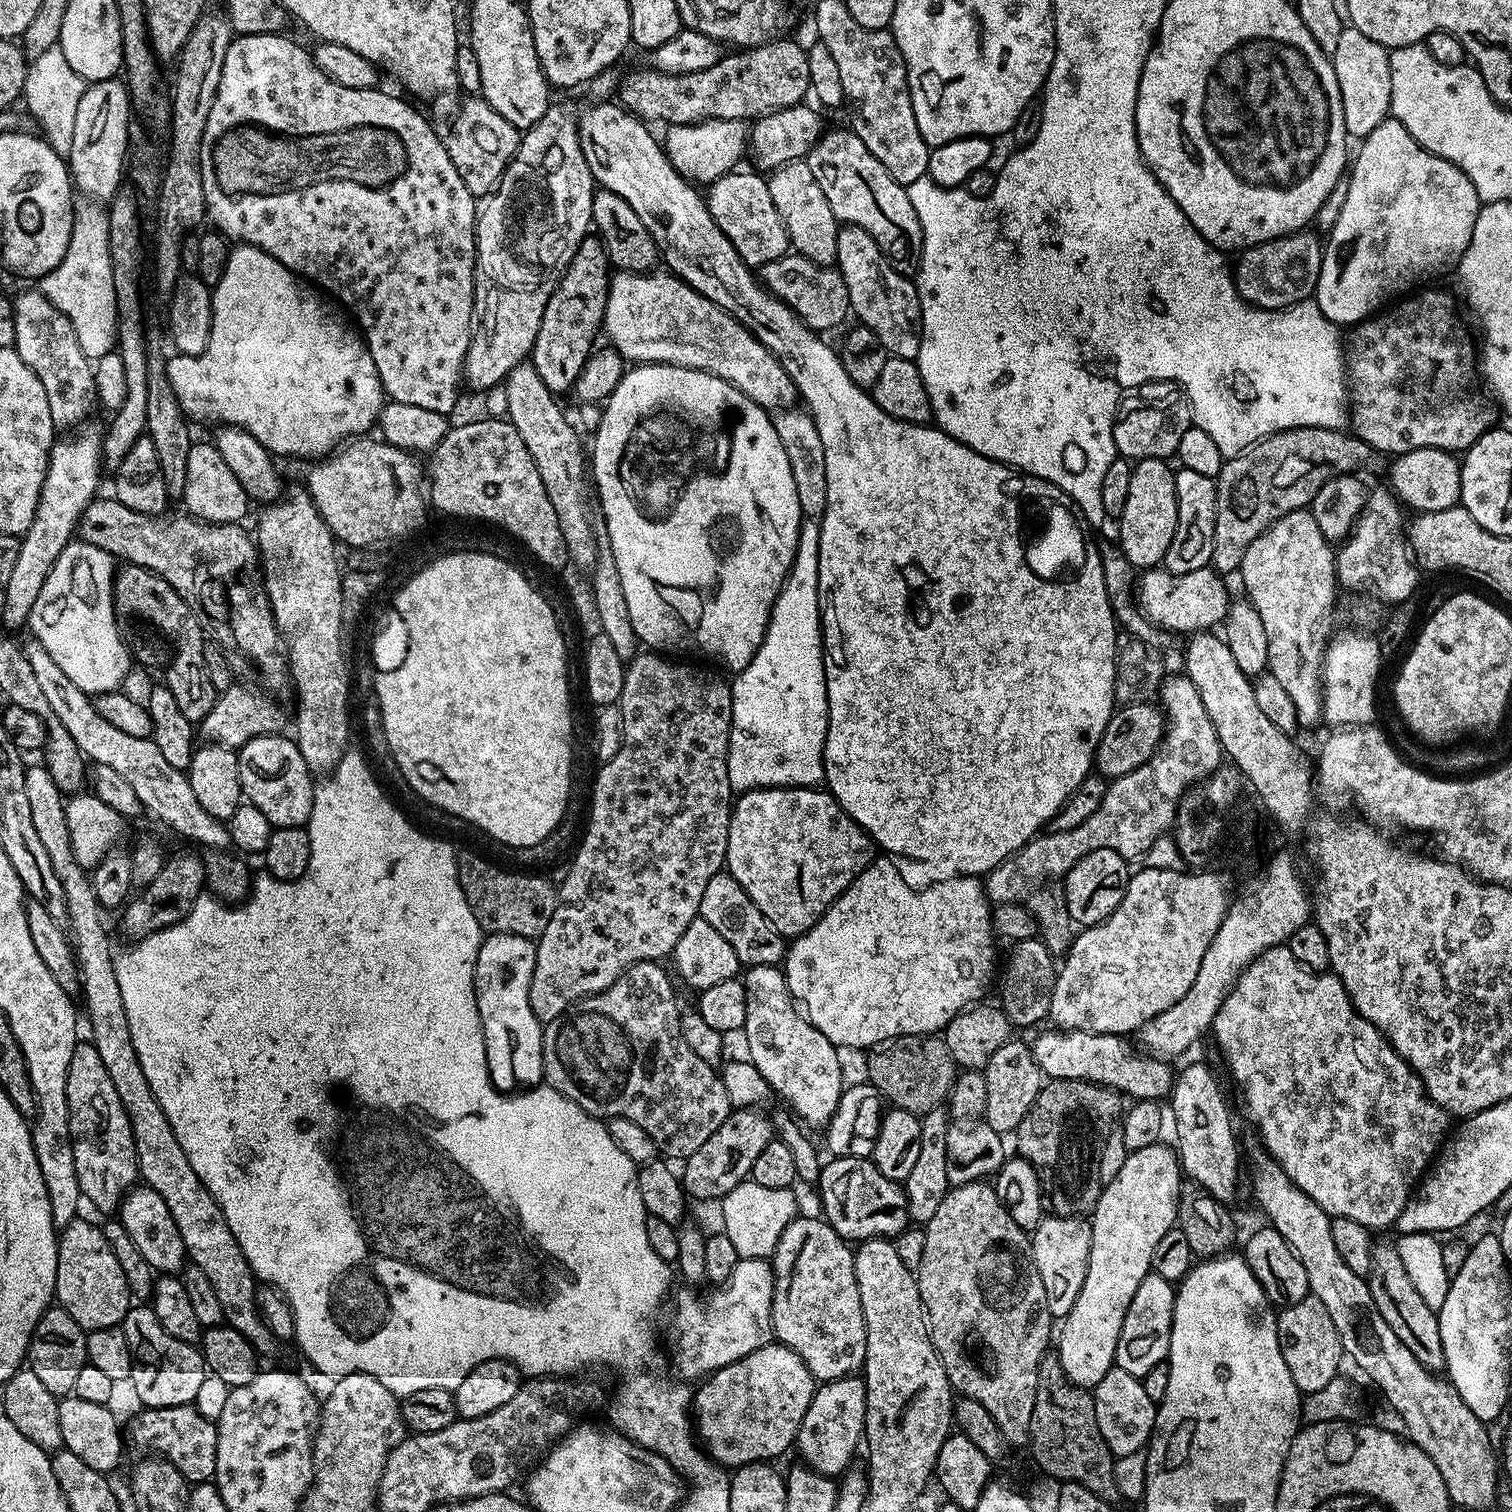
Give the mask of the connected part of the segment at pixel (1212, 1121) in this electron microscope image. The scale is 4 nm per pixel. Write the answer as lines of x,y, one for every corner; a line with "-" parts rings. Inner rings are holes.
1188,1064
1184,1069
1179,1069
1178,1075
1175,1077
1174,1083
1172,1085
1172,1094
1170,1097
1170,1103
1172,1103
1172,1112
1170,1108
1170,1116
1176,1119
1176,1144
1175,1147
1178,1149
1178,1155
1180,1158
1180,1167
1182,1169
1183,1175
1187,1177
1191,1183
1197,1184
1199,1188
1204,1188
1214,1197
1215,1200
1221,1202
1229,1202
1236,1196
1236,1183
1240,1180
1240,1160
1242,1164
1242,1148
1236,1145
1236,1132
1232,1129
1232,1112
1228,1109
1228,1100
1224,1097
1224,1092
1220,1089
1220,1084
1216,1081
1216,1076
1207,1068
1204,1064

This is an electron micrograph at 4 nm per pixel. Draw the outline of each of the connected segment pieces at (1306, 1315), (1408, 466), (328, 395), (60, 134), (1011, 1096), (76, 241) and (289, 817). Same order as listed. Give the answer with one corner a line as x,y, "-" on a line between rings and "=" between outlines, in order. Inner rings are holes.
1309,1295
1302,1302
1281,1307
1276,1317
1278,1326
1278,1346
1282,1350
1282,1358
1286,1358
1286,1366
1290,1366
1290,1378
1294,1378
1294,1386
1302,1394
1320,1392
1335,1380
1340,1372
1340,1360
1344,1356
1344,1347
1340,1345
1338,1330
1334,1330
1334,1322
1326,1306
1318,1302
1318,1298
=
1419,448
1399,453
1393,460
1396,461
1393,464
1391,461
1386,472
1389,480
1387,483
1405,509
1413,508
1411,511
1419,514
1450,510
1460,504
1462,474
1460,473
1460,460
1453,453
1441,448
=
240,244
233,247
228,253
226,270
222,278
214,285
212,293
212,329
210,330
210,342
206,350
200,356
182,356
172,354
167,357
164,365
164,377
168,379
168,386
176,395
180,408
184,415
193,421
204,420
207,416
217,416
225,425
241,428
251,434
264,449
272,453
273,457
280,456
316,456
312,458
324,458
333,450
339,449
345,442
359,437
368,427
375,425
380,418
380,411
384,408
386,397
384,387
378,378
378,370
374,366
374,358
369,354
368,348
360,348
360,340
336,320
312,292
304,292
296,280
291,280
282,262
278,262
270,254
262,249
255,248
253,244
=
59,46
44,51
29,63
22,93
22,104
25,104
23,107
27,115
33,121
40,122
44,130
42,131
43,137
48,145
58,153
66,154
72,149
74,117
78,114
78,102
82,102
85,87
85,80
76,74
73,67
66,62
65,55
62,54
=
1010,1038
990,1058
988,1065
982,1069
986,1082
986,1108
983,1119
1001,1134
1015,1133
1016,1128
1026,1118
1034,1098
1038,1098
1042,1087
1042,1073
1027,1043
=
87,198
75,201
70,246
59,266
39,281
38,288
59,312
70,318
70,326
74,326
74,334
78,334
78,346
82,346
89,360
101,360
117,347
116,295
108,213
99,203
=
284,734
250,738
238,749
236,761
243,799
258,806
273,829
307,825
312,813
314,774
306,766
306,758
302,758
295,739
288,737
287,740

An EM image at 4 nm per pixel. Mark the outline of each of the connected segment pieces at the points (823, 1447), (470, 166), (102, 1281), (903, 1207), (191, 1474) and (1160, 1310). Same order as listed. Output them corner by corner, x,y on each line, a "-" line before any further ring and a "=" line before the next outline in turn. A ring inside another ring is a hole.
855,1375
843,1376
841,1380
830,1380
817,1387
814,1398
810,1402
810,1410
806,1410
806,1418
802,1418
800,1432
796,1436
796,1444
804,1455
803,1463
823,1476
839,1477
849,1471
848,1463
856,1452
856,1447
861,1447
864,1440
864,1419
866,1418
866,1394
864,1393
863,1379
=
468,98
448,128
441,127
439,133
444,149
450,154
450,162
454,162
454,170
458,170
462,182
466,182
466,190
477,198
487,197
499,184
509,160
516,155
522,135
521,129
506,122
506,118
502,118
502,114
495,112
482,98
=
83,1218
71,1220
59,1233
56,1249
55,1303
88,1332
123,1325
130,1307
128,1283
122,1266
118,1266
118,1258
114,1258
114,1250
110,1250
110,1242
106,1242
103,1227
=
842,1156
833,1157
829,1161
821,1167
816,1184
820,1187
823,1217
839,1236
849,1242
895,1238
909,1227
911,1216
908,1212
908,1196
899,1181
884,1176
869,1157
=
195,1403
169,1408
144,1408
132,1420
132,1440
140,1448
149,1448
149,1453
163,1458
167,1463
174,1465
182,1473
184,1479
193,1485
211,1481
216,1474
216,1459
218,1458
218,1434
213,1421
208,1420
200,1413
=
1151,1271
1144,1282
1144,1287
1140,1290
1140,1295
1130,1298
1126,1318
1122,1322
1122,1330
1118,1334
1115,1363
1115,1367
1126,1370
1126,1374
1142,1378
1150,1370
1154,1370
1154,1366
1167,1361
1170,1330
1174,1318
1174,1302
1176,1301
1176,1288
1169,1284
1166,1278
-
1163,1288
1168,1288
1164,1292
1165,1300
1156,1300

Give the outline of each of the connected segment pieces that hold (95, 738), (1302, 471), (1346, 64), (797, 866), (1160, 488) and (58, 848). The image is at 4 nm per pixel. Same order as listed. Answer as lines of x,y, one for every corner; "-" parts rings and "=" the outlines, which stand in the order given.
28,638
28,641
23,641
22,647
30,667
38,677
40,688
46,693
50,710
54,710
58,722
66,726
70,738
74,738
78,750
85,758
93,765
110,766
117,774
122,774
122,778
130,782
134,794
138,794
144,809
149,813
152,811
166,827
173,828
178,835
185,836
196,844
205,844
205,849
208,850
224,850
232,844
227,823
206,814
190,787
185,769
170,766
170,762
166,762
166,757
160,753
151,738
133,738
131,734
110,726
110,722
106,722
106,718
98,714
93,697
74,686
70,678
66,678
58,662
50,658
46,646
42,646
39,638
=
1291,428
1285,432
1276,432
1257,444
1251,444
1237,456
1225,459
1222,470
1216,475
1216,521
1214,522
1214,550
1211,567
1221,574
1235,573
1240,567
1250,542
1258,538
1278,518
1291,512
1307,509
1318,490
1335,476
1344,473
1359,473
1359,468
1373,468
1383,473
1386,460
1377,454
1364,440
1354,434
1343,436
1343,431
1335,428
=
1344,26
1339,35
1338,46
1330,54
1334,72
1338,74
1338,90
1342,90
1342,114
1346,114
1346,130
1349,137
1369,136
1382,121
1389,119
1390,102
1390,58
1389,49
1374,38
1366,38
1362,30
=
816,786
753,788
743,793
732,809
726,871
741,884
773,930
785,938
810,931
874,859
872,837
844,813
831,792
820,790
=
1146,458
1135,461
1130,474
1126,506
1118,519
1120,541
1118,547
1133,569
1152,570
1163,565
1166,550
1178,526
1178,498
1176,497
1176,472
1167,459
=
28,766
24,769
26,798
30,801
30,819
34,822
34,831
38,833
38,838
50,857
50,866
54,866
54,874
58,874
58,882
62,882
66,898
65,910
68,912
66,924
70,929
70,939
80,970
88,1024
92,1027
90,1042
97,1048
98,1055
102,1058
111,1081
114,1082
118,1098
121,1099
122,1106
129,1116
136,1143
139,1179
147,1187
162,1194
162,1202
170,1206
170,1218
174,1218
174,1226
178,1226
178,1234
182,1234
187,1259
198,1270
203,1270
206,1278
210,1278
228,1325
250,1341
257,1353
272,1352
278,1347
278,1341
256,1307
258,1281
252,1274
252,1268
246,1262
230,1226
224,1221
218,1202
206,1190
198,1174
194,1174
194,1166
190,1166
188,1156
182,1150
182,1146
178,1146
178,1138
162,1106
158,1106
158,1098
154,1098
150,1082
146,1082
146,1074
142,1074
142,1062
138,1062
138,1054
134,1050
130,1018
126,1018
126,1006
122,1002
122,990
118,986
114,951
112,952
112,946
108,942
104,920
100,917
102,907
95,897
89,873
82,866
78,866
74,850
70,846
70,832
66,830
64,809
65,793
61,792
58,786
54,786
54,778
50,778
47,767
39,767

